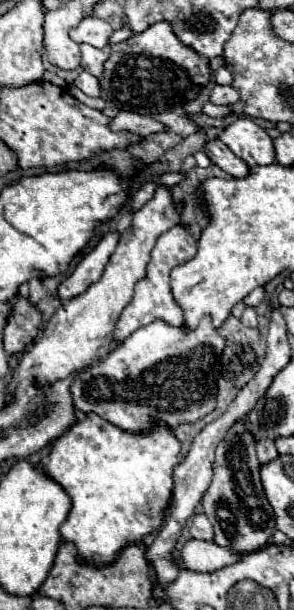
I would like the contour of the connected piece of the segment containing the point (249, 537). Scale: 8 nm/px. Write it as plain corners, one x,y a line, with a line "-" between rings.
237,420
217,444
217,458
213,464
213,480
203,494
203,510
215,528
215,542
219,546
235,546
235,550
259,550
271,530
275,530
273,510
263,494
259,480
259,460
255,454
255,436
249,430
249,420

